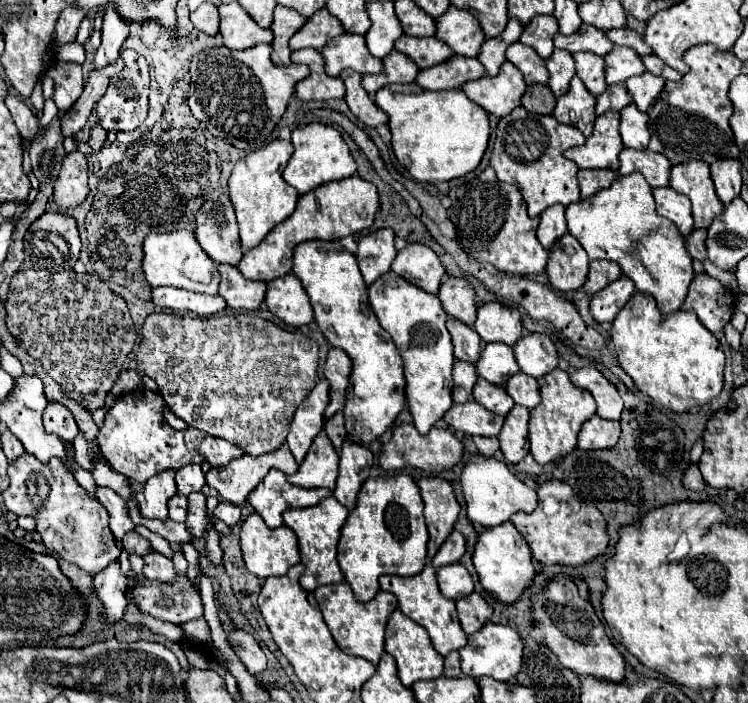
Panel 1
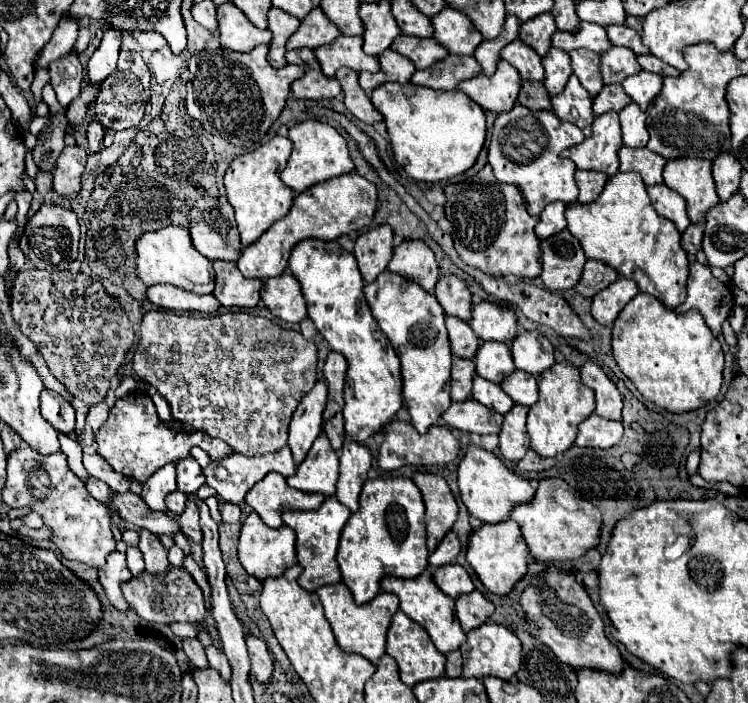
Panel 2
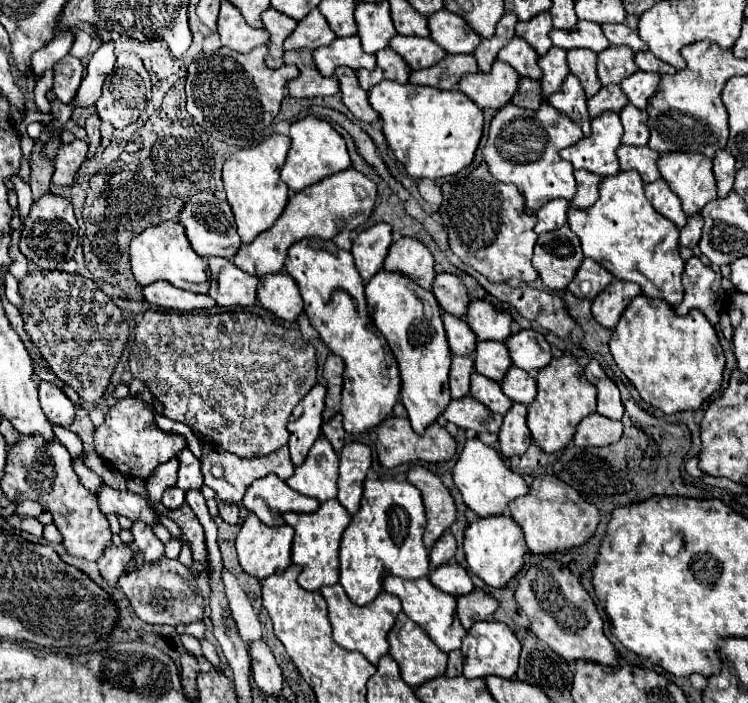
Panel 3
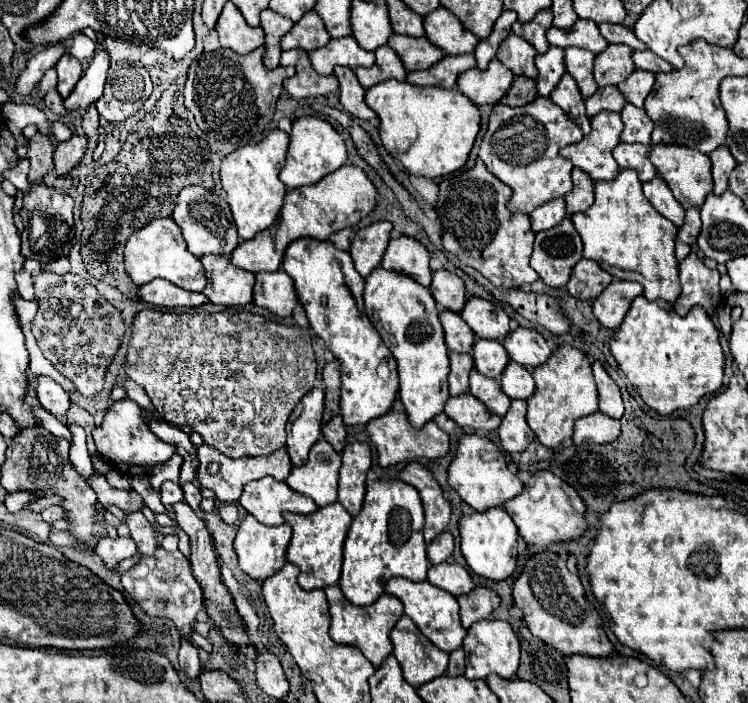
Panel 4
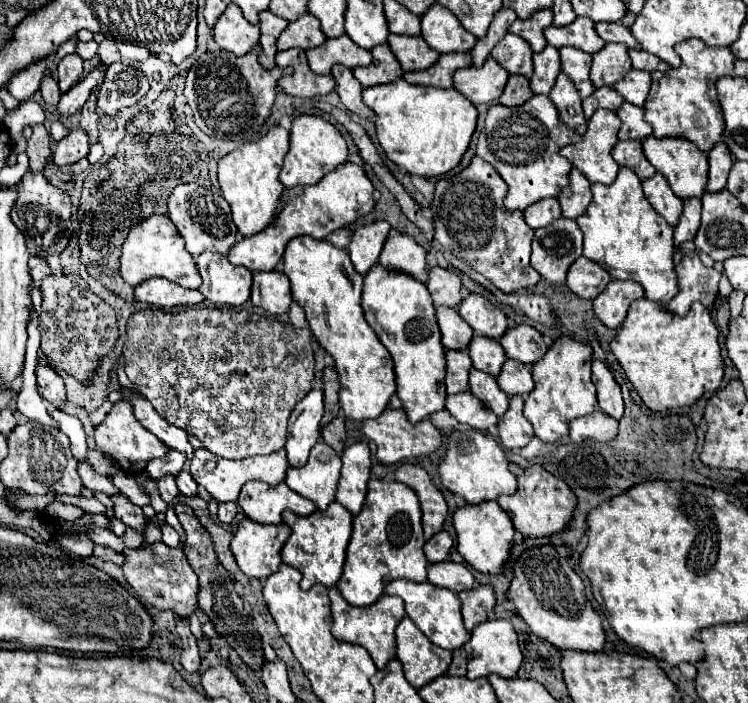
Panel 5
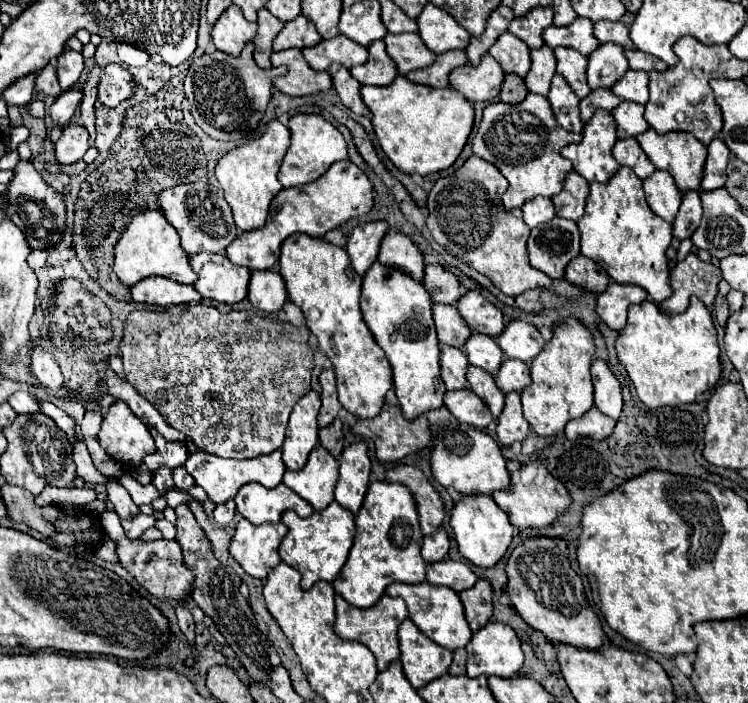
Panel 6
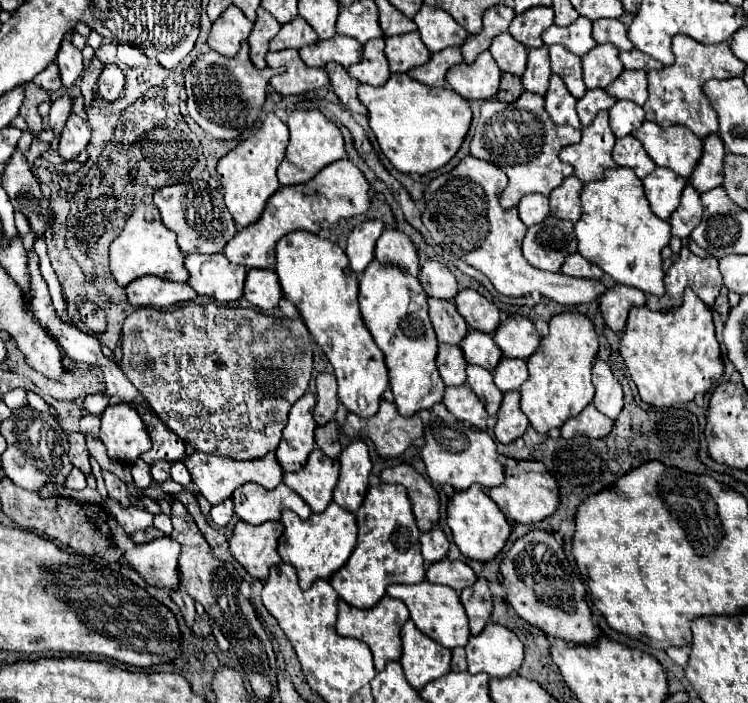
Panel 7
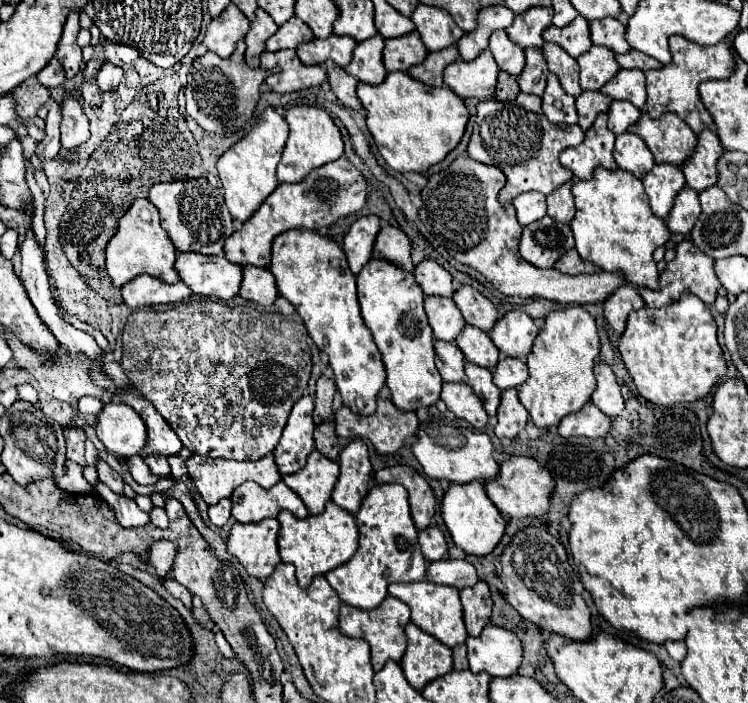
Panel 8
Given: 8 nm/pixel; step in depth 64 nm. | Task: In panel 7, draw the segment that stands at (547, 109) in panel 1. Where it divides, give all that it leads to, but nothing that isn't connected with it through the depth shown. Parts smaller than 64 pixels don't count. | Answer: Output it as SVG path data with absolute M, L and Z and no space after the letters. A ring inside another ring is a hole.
M502 74L502 80L500 80L500 90L498 90L498 100L502 102L514 102L520 94L524 92L522 88L522 82L518 76L514 74Z

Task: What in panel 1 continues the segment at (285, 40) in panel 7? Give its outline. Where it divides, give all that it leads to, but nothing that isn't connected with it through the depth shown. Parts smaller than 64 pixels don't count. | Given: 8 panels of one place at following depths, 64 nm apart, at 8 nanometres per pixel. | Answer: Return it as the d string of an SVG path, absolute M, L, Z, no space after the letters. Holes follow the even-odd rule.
M320 8L320 12L314 12L306 24L292 36L290 50L302 50L302 48L314 48L320 50L326 46L328 40L340 36L344 32L342 24L330 16L326 8Z

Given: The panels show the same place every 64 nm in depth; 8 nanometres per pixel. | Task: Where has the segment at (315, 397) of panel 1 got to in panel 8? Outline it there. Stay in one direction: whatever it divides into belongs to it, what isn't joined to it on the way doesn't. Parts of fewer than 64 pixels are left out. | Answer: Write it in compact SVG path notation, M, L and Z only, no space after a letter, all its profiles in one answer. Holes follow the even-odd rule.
M302 396L286 422L286 428L282 432L282 438L278 446L274 448L276 466L282 476L294 474L300 468L304 468L308 454L314 450L314 402L310 396Z

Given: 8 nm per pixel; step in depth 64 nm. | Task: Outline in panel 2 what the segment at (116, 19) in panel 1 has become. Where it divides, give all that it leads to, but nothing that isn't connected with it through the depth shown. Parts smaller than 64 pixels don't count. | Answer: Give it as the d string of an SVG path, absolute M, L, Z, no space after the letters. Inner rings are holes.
M110 28L104 32L102 44L96 48L92 58L88 60L88 82L86 84L96 84L100 86L110 72L116 70L116 60L118 60L118 50L120 50L120 36L122 32Z

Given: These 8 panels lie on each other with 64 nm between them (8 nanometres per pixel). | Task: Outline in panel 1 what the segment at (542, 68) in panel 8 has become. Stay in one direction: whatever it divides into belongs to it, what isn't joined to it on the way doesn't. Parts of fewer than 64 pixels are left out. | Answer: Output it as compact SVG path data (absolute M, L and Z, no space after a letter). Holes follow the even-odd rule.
M556 48L556 50L552 52L552 56L546 60L546 68L548 68L548 72L550 72L548 86L550 86L550 90L554 92L554 96L558 98L558 96L562 96L562 94L568 90L570 78L576 74L576 72L574 72L572 54Z

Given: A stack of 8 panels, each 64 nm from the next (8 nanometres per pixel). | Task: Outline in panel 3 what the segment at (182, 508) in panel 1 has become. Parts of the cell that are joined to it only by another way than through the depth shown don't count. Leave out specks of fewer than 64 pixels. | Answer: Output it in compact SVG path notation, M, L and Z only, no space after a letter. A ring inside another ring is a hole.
M172 486L172 488L168 488L168 492L164 492L164 496L162 496L162 504L164 504L168 510L176 510L176 508L182 506L182 502L184 502L184 494L186 494L186 492L180 492L180 488Z

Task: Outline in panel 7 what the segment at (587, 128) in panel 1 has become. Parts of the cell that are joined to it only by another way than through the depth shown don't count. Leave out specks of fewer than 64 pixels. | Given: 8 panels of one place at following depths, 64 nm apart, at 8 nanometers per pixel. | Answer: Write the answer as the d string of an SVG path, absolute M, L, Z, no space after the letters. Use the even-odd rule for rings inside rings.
M550 76L550 86L544 100L544 110L554 124L568 124L572 128L580 128L580 120L576 114L576 98L566 90L560 76Z

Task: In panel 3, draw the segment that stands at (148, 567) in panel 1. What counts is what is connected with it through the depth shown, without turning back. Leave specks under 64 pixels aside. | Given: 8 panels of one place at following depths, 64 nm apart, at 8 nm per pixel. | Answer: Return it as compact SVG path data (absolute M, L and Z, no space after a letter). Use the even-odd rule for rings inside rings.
M136 520L130 530L134 534L134 544L144 554L144 560L154 562L164 554L164 544L158 540L158 536L152 532L152 528L148 524L144 524L142 520Z

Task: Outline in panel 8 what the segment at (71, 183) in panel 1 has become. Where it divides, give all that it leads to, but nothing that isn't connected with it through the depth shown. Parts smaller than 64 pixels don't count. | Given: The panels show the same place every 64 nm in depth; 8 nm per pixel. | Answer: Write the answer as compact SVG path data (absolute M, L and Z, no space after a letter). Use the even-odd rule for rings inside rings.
M62 92L62 98L56 102L60 104L60 110L62 110L62 120L60 120L62 148L74 150L80 144L84 144L90 136L88 118L84 116L82 104L74 96L74 92Z

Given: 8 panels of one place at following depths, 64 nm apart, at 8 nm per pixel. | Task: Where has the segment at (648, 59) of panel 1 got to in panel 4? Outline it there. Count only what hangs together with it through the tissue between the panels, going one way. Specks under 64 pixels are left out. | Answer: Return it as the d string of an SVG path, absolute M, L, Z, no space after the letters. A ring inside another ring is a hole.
M650 50L642 52L632 52L632 60L638 70L648 70L648 72L658 72L658 58Z

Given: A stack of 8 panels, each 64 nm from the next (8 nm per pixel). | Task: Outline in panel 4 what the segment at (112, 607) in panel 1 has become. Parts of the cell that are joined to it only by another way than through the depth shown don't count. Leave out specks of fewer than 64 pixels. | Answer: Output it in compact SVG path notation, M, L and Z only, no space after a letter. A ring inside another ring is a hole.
M109 536L98 540L96 547L96 554L106 562L106 566L112 570L116 568L116 564L122 560L122 558L130 558L138 552L136 548L136 542L132 540L132 536L126 536L126 538L116 539Z

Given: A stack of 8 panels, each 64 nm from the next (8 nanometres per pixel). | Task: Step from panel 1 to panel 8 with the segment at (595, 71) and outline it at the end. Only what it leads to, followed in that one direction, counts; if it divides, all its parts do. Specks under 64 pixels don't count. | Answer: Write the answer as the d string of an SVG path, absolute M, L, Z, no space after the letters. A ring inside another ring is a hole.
M546 42L542 46L542 52L544 52L544 58L546 58L550 72L554 72L558 76L564 92L578 96L582 92L582 88L578 84L578 64L576 64L576 60L552 42Z

